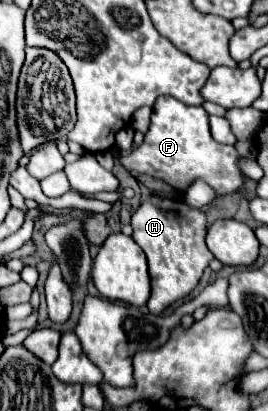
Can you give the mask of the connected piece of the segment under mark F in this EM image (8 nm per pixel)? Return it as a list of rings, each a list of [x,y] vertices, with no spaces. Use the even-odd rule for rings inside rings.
[[[159,96],[153,106],[151,126],[145,134],[145,142],[137,146],[131,154],[122,156],[118,149],[113,156],[125,166],[127,172],[139,172],[153,178],[159,178],[179,192],[185,192],[191,180],[205,180],[219,196],[231,194],[241,188],[243,174],[237,168],[237,150],[235,146],[219,144],[211,138],[209,132],[209,114],[201,106],[187,106],[173,96]]]

